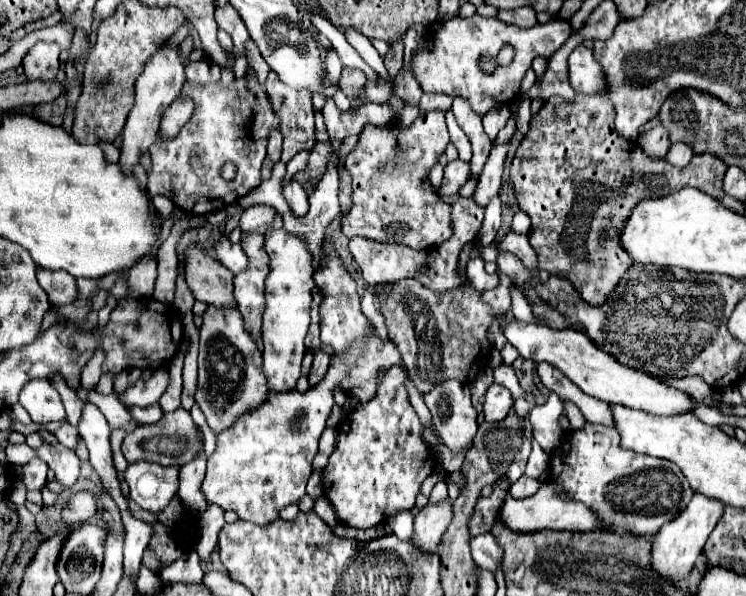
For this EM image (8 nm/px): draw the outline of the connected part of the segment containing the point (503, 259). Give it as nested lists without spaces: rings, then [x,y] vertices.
[[[501,252],[496,262],[499,271],[507,274],[514,283],[517,282],[516,285],[522,286],[530,282],[531,272],[511,252]]]

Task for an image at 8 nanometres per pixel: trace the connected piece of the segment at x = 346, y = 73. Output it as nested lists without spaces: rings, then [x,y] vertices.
[[[345,68],[343,70],[343,76],[341,76],[341,80],[339,80],[339,86],[341,86],[341,90],[349,96],[349,100],[351,100],[351,108],[357,108],[357,106],[361,106],[361,102],[357,102],[357,90],[365,84],[365,74],[361,72],[361,70],[357,70],[357,68]]]

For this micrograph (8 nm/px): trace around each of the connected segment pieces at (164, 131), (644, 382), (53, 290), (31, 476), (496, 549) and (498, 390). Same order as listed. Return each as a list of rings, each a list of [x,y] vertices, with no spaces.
[[[177,98],[165,112],[161,118],[161,132],[159,136],[163,140],[171,140],[179,134],[179,130],[183,128],[183,124],[189,120],[189,108],[191,108],[191,98]]]
[[[493,314],[499,322],[499,328],[503,336],[507,338],[509,344],[513,344],[523,358],[531,358],[533,362],[549,362],[555,368],[559,368],[573,384],[577,384],[585,394],[599,398],[603,402],[615,402],[615,404],[625,404],[631,408],[643,408],[653,414],[669,416],[677,412],[687,412],[693,406],[691,396],[669,388],[655,378],[637,372],[633,368],[627,368],[619,364],[611,354],[603,352],[599,346],[591,342],[585,334],[567,328],[567,330],[555,330],[549,326],[539,326],[539,324],[527,324],[517,318],[507,318],[507,314]]]
[[[37,268],[37,280],[49,296],[49,302],[55,306],[69,304],[77,298],[75,278],[71,278],[65,270],[43,270]]]
[[[33,458],[25,468],[23,468],[23,482],[29,492],[41,490],[47,482],[47,464],[39,458]]]
[[[479,534],[471,538],[471,556],[479,568],[497,574],[497,570],[501,570],[503,566],[505,554],[503,554],[503,546],[495,546],[493,534]]]
[[[493,382],[485,392],[485,402],[483,402],[485,420],[487,422],[501,422],[509,414],[511,404],[513,404],[511,392],[505,386]]]

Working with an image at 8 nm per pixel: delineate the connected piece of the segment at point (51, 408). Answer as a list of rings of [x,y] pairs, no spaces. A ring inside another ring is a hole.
[[[33,378],[27,382],[19,394],[19,402],[29,412],[33,422],[57,422],[65,418],[61,396],[49,380]]]

